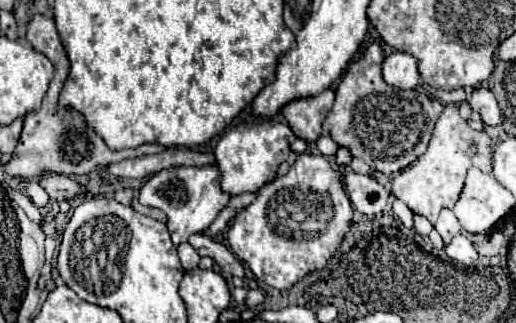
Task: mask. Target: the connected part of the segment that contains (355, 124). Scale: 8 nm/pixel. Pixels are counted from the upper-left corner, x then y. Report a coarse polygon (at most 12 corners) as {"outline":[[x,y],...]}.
{"outline":[[369,44],[322,123],[390,175],[428,147],[442,105],[382,81]]}

